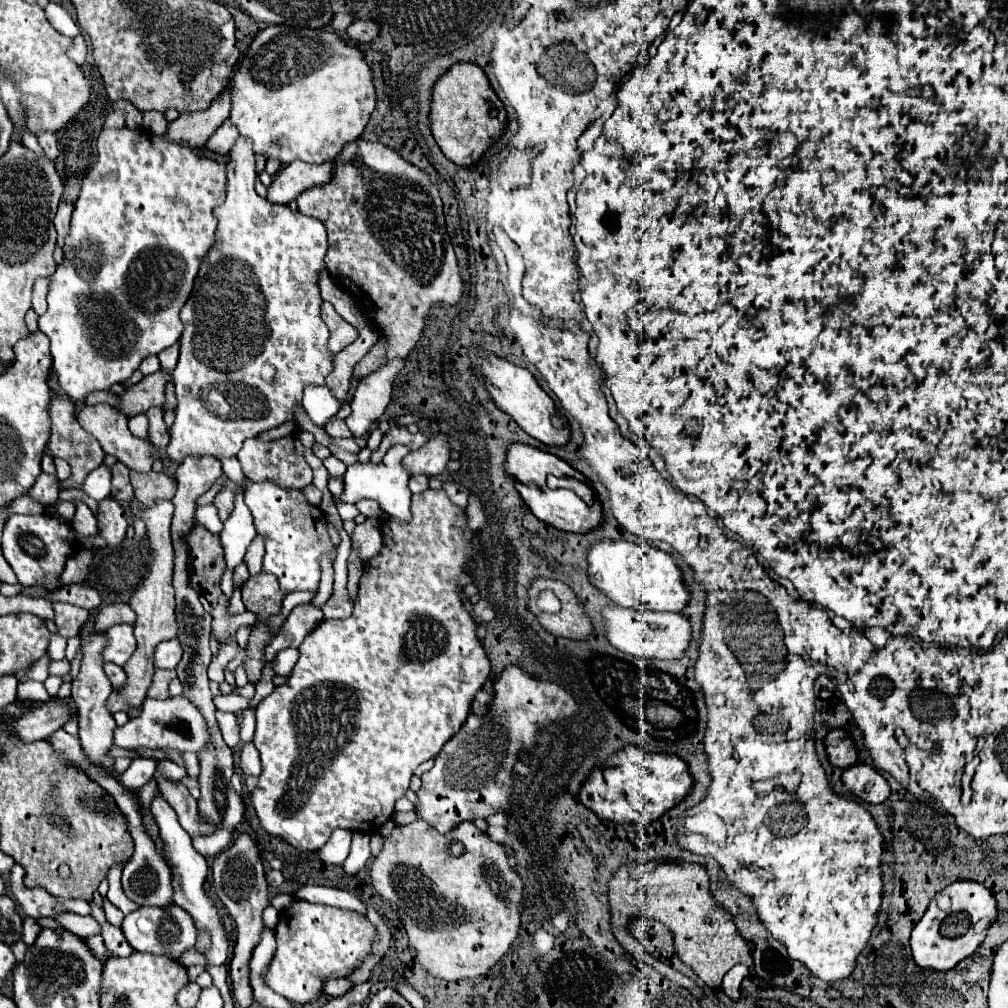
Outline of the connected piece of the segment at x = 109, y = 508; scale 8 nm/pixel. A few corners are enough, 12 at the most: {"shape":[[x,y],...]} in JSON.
{"shape":[[113,497],[99,501],[99,535],[109,545],[125,539],[127,519]]}

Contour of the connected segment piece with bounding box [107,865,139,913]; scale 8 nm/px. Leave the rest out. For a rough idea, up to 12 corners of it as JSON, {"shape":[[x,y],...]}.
{"shape":[[121,865],[111,869],[107,899],[123,913],[139,905],[121,889]]}

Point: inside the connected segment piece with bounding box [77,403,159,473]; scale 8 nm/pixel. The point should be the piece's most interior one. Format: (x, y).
(109, 426)

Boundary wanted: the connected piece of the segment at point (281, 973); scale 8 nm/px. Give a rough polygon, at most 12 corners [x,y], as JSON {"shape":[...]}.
{"shape":[[293,901],[279,913],[267,985],[291,1003],[321,997],[371,951],[355,911]]}

